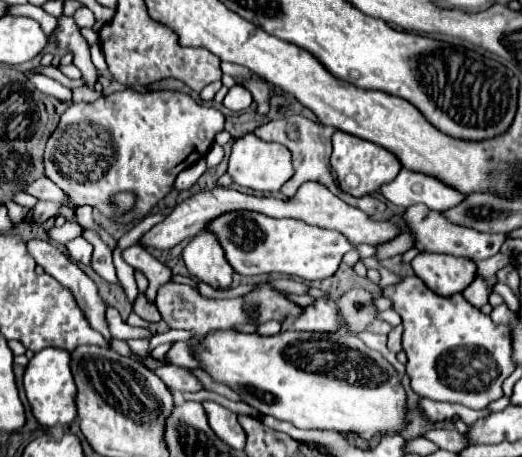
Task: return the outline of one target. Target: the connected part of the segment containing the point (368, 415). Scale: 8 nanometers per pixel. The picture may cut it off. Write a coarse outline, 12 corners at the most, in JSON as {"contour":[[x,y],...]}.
{"contour":[[213,331],[205,371],[261,415],[379,439],[399,373],[359,337]]}

